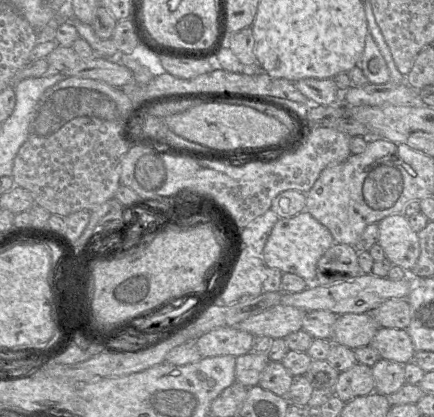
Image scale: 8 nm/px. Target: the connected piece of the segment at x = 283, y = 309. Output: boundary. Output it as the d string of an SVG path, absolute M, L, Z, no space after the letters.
M276 305L241 321L236 327L253 336L284 338L302 329L306 311L289 305Z

